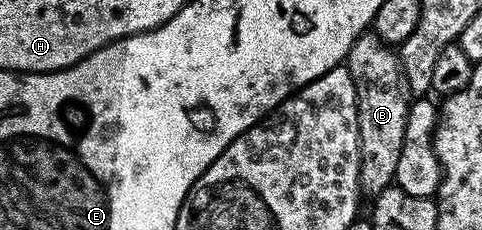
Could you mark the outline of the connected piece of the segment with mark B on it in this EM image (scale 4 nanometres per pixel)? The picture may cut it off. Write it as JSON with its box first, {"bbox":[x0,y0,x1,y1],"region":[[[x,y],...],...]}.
{"bbox":[347,35,410,197],"region":[[[360,35],[347,56],[351,81],[355,81],[359,117],[359,185],[365,197],[376,197],[394,186],[399,153],[403,150],[403,128],[407,126],[410,100],[398,52],[378,35]]]}

